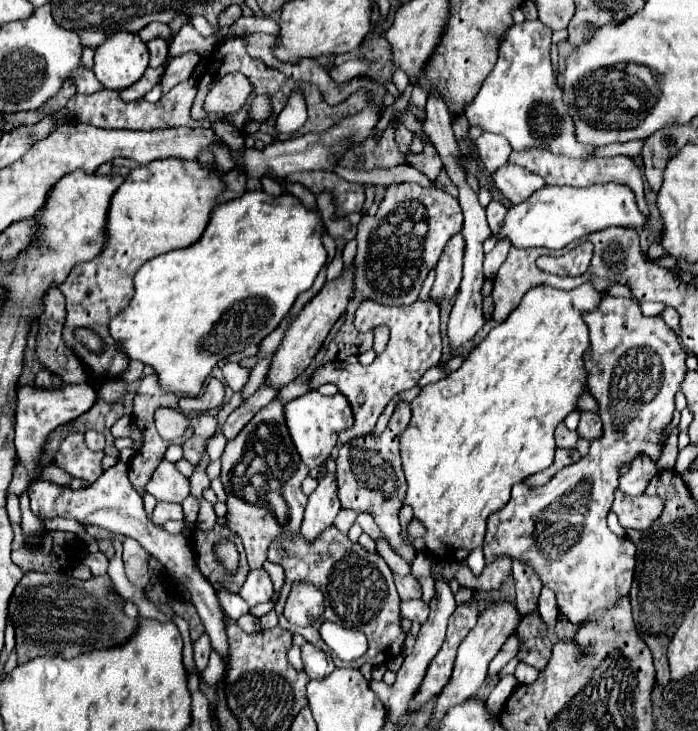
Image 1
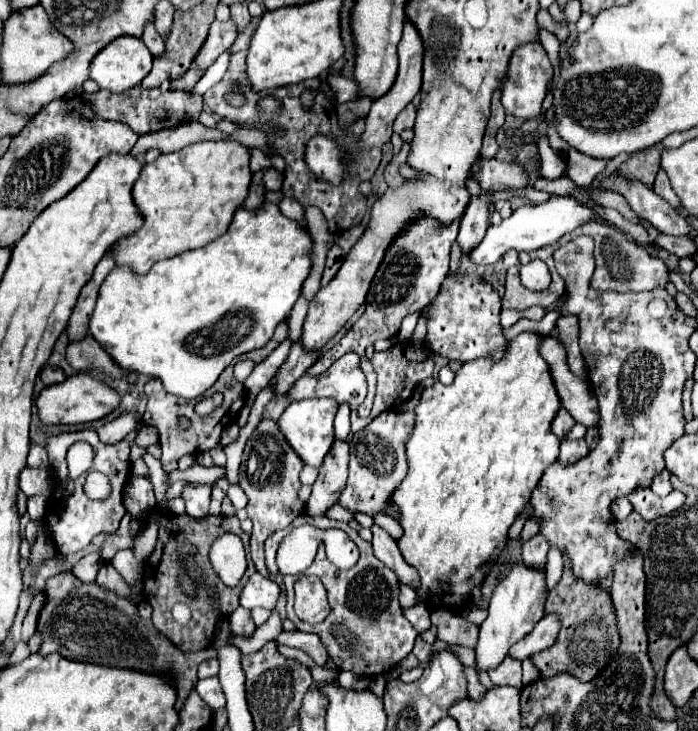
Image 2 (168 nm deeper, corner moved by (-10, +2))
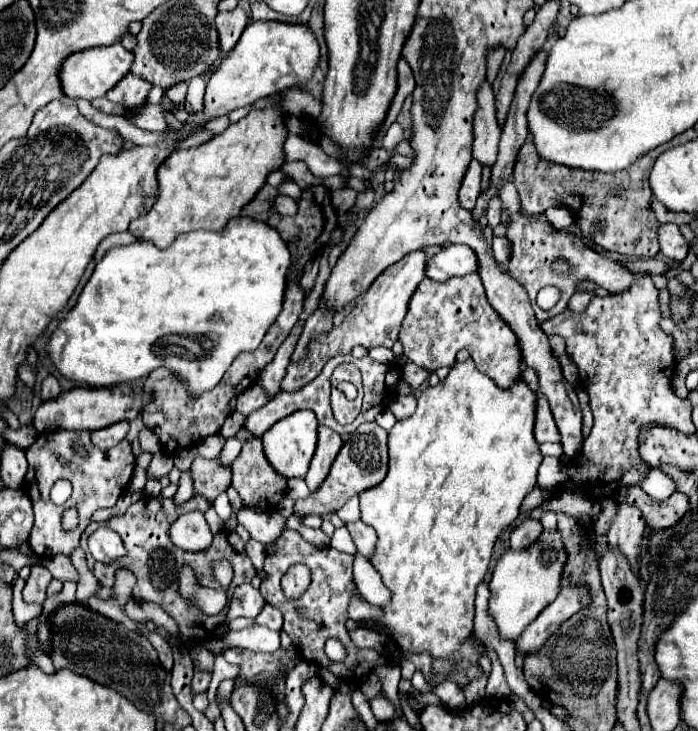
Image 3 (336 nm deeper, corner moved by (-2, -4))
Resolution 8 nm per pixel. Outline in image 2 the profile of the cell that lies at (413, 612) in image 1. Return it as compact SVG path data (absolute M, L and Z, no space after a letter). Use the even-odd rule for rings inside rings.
M400 582L400 602L402 602L402 608L410 608L416 604L416 592L402 582Z

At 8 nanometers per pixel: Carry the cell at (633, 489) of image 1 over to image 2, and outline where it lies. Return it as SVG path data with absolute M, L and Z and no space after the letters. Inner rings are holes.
M662 470L662 472L654 478L654 482L652 482L650 488L652 488L652 492L658 494L658 496L666 496L666 494L670 494L670 492L672 492L670 472L668 472L668 470Z

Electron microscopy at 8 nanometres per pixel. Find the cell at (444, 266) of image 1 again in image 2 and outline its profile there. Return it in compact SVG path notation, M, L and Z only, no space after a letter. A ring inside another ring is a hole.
M482 194L482 196L474 196L460 220L460 232L458 232L458 244L462 246L462 252L466 254L468 250L472 250L474 246L478 246L478 242L482 242L488 226L490 226L490 206L492 206L492 198Z

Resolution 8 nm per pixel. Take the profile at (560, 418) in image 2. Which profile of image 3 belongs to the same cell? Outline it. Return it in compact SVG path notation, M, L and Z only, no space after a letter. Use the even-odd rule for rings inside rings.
M538 394L538 404L536 404L536 426L534 426L534 436L536 440L542 442L560 442L560 432L554 422L554 416L550 412L548 400Z

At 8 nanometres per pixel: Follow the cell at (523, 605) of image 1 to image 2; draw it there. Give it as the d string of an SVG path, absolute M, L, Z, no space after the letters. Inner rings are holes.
M536 534L534 538L530 538L528 542L522 544L522 560L528 566L544 566L546 564L546 554L548 554L550 544L546 542L546 538L542 538L542 534Z

